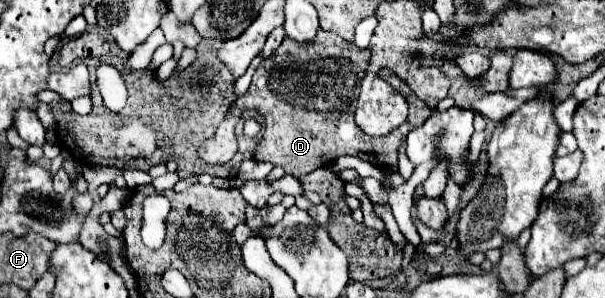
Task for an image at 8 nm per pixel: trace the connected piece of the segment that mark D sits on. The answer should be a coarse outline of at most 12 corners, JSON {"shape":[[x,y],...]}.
{"shape":[[286,37],[224,121],[256,109],[256,161],[294,177],[342,155],[398,171],[354,91],[368,49]]}

